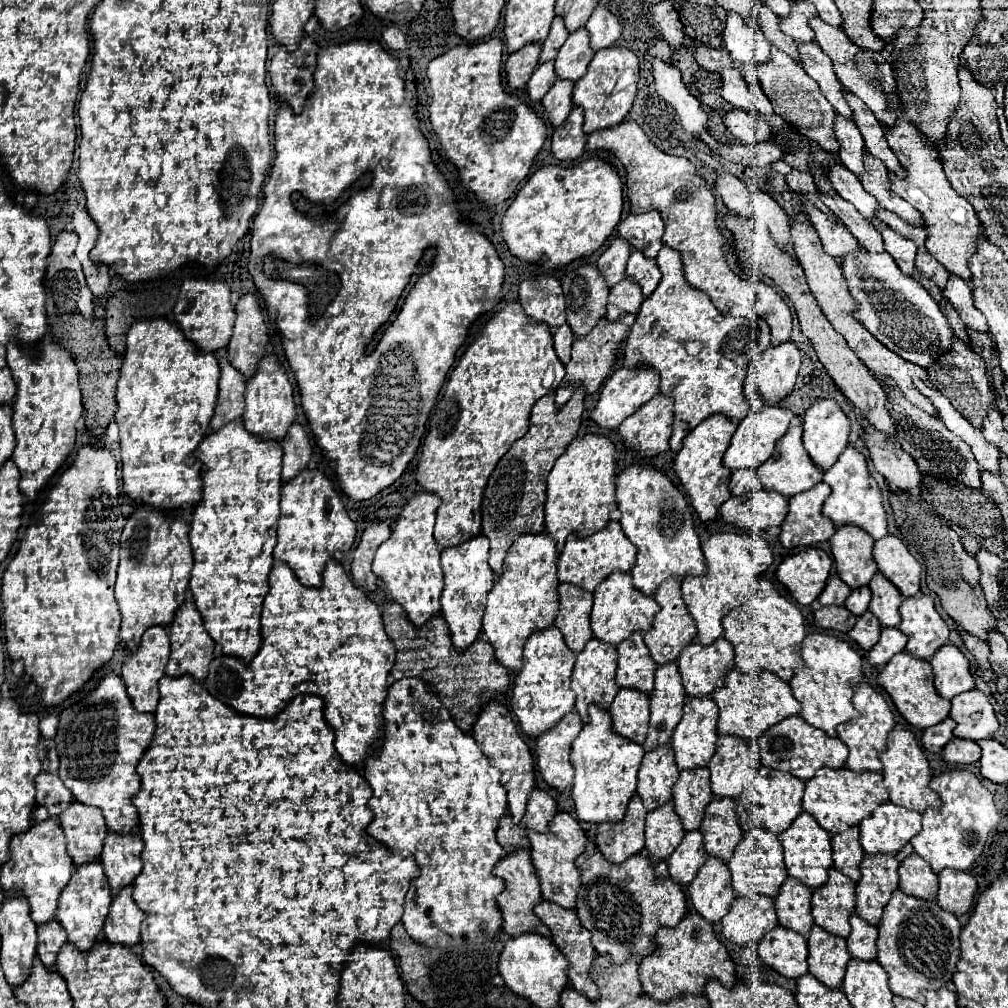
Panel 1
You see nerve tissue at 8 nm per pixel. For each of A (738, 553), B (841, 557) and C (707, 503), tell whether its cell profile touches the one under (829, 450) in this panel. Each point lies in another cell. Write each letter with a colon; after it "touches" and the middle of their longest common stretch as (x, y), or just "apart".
A: apart
B: apart
C: apart

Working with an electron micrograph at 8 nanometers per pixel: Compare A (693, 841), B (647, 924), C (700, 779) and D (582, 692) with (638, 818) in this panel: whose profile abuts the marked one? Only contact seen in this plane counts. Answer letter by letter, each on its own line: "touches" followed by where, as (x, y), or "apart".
A: apart
B: touches (616, 862)
C: apart
D: apart

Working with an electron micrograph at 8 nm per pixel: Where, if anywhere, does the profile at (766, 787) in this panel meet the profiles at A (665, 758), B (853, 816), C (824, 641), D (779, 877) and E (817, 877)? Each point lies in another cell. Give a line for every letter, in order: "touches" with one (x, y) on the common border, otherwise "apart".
A: apart
B: touches (802, 796)
C: apart
D: touches (763, 828)
E: touches (791, 823)

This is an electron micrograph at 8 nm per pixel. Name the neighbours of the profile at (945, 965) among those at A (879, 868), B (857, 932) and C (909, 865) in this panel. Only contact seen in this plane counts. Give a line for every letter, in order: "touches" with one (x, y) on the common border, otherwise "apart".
A: touches (885, 906)
B: touches (876, 942)
C: touches (914, 896)

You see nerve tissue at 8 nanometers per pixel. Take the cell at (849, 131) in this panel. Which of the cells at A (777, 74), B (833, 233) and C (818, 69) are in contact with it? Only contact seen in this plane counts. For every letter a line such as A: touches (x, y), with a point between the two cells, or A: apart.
A: touches (835, 134)
B: apart
C: touches (844, 117)

